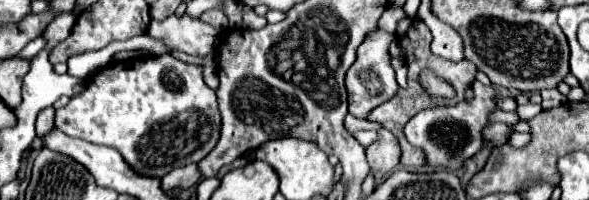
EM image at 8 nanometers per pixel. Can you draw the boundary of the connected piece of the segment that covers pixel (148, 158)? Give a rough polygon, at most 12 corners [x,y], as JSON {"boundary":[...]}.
{"boundary":[[171,54],[101,68],[55,114],[137,174],[219,140],[201,66]]}

